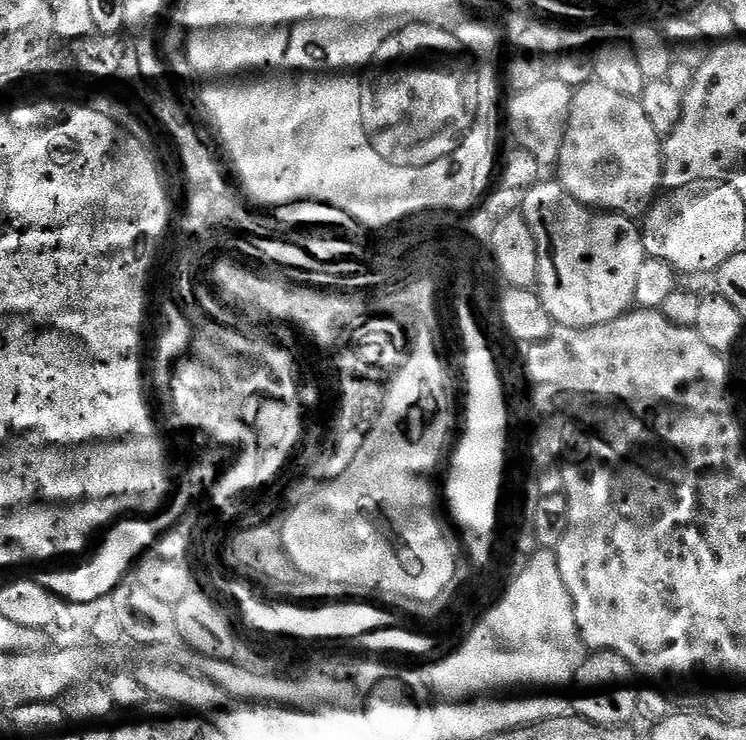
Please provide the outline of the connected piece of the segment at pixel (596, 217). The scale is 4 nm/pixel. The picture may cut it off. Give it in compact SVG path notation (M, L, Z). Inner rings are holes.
M541 179L526 194L522 215L538 246L535 287L553 325L589 328L614 322L636 304L638 273L646 258L644 233L631 216L597 214L568 193L559 179Z

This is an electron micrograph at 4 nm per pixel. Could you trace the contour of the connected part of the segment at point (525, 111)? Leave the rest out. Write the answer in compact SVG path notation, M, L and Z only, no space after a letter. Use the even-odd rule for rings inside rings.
M547 78L530 90L516 92L506 104L506 123L511 135L519 144L526 146L541 166L559 165L562 146L568 129L574 88L555 78Z

